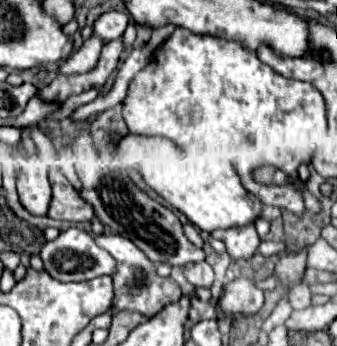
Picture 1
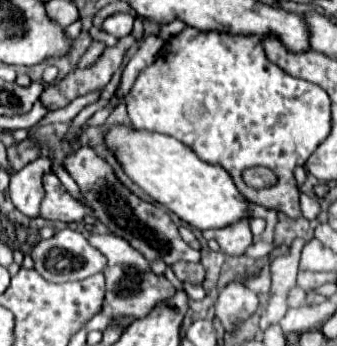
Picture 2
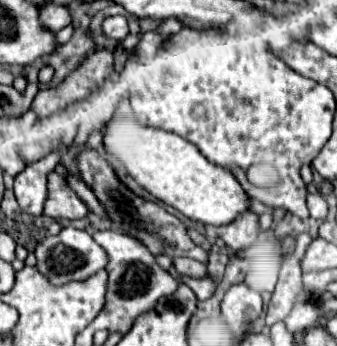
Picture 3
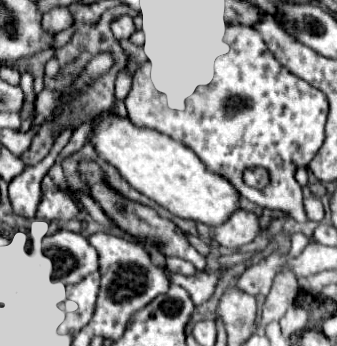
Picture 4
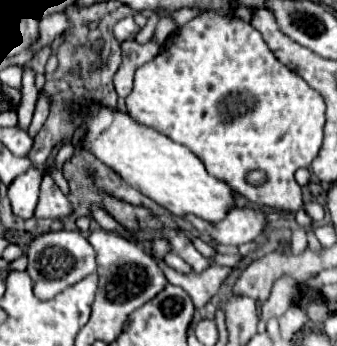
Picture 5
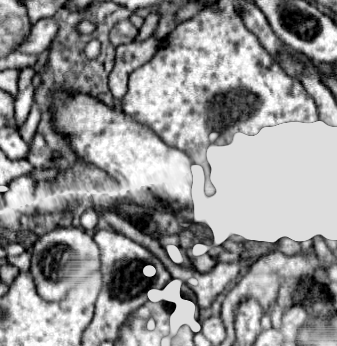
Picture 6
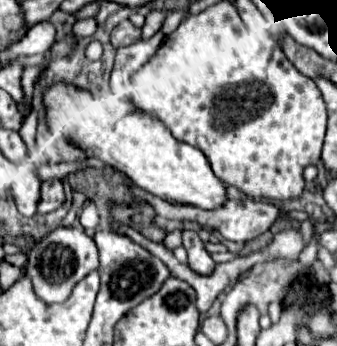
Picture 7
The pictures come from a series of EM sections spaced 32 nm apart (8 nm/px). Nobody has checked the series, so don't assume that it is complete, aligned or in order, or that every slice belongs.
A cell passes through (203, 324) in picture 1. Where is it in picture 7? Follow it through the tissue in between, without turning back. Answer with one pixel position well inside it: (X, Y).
(216, 330)

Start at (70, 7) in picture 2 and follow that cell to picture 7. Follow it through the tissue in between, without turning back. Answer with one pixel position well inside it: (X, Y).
(40, 39)

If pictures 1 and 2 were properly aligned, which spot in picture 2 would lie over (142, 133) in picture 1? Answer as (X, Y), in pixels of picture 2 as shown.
(148, 132)

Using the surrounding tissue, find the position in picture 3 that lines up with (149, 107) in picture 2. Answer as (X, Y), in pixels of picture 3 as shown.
(154, 105)

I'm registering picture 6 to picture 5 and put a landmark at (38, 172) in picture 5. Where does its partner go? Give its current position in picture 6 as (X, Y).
(33, 174)

